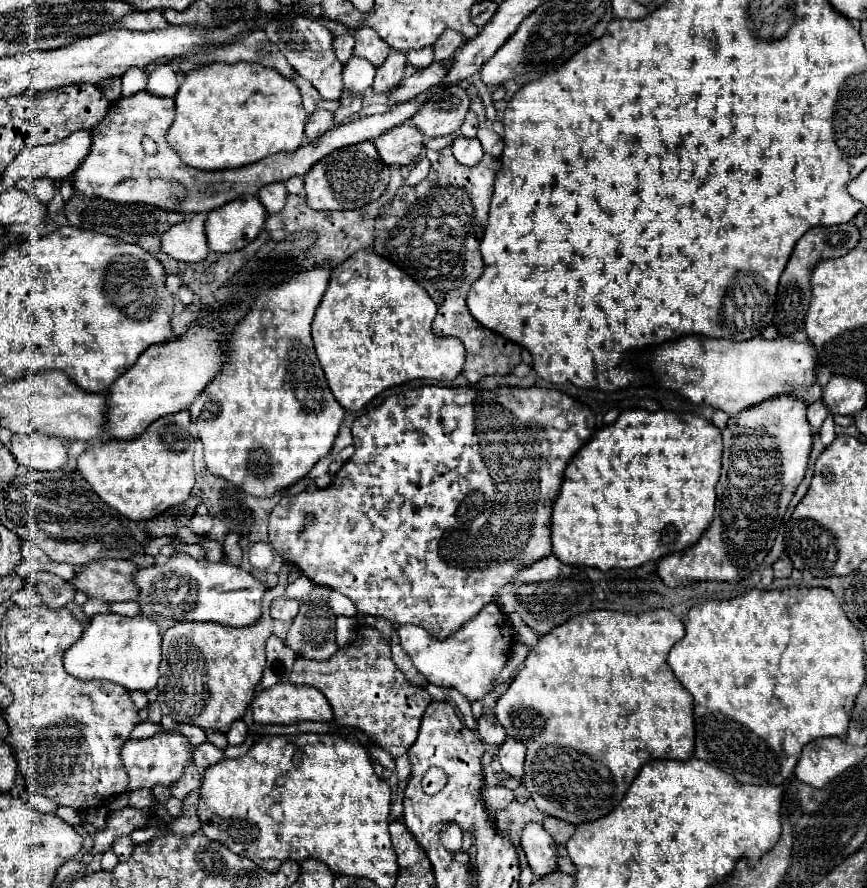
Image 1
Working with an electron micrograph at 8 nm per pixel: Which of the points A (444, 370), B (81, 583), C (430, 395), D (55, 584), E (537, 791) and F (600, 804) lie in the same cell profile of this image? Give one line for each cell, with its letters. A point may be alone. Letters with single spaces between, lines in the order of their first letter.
A
B
C
D
E F

